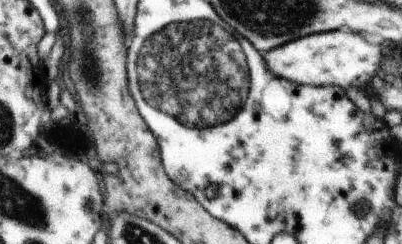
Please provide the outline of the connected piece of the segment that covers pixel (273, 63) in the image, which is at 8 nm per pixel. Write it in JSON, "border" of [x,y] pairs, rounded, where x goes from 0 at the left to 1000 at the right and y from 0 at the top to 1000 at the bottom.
{"border":[[[846,119],[801,131],[796,139],[771,139],[756,152],[744,152],[741,160],[729,160],[716,176],[704,176],[699,189],[679,193],[679,201],[667,209],[667,217],[657,217],[657,230],[662,246],[662,283],[679,311],[706,320],[709,328],[724,332],[726,340],[764,352],[841,352],[851,365],[868,365],[868,357],[888,357],[900,365],[900,348],[905,348],[905,340],[915,344],[915,332],[923,332],[920,316],[930,307],[930,291],[943,279],[940,258],[945,258],[945,225],[950,221],[955,221],[955,209],[953,217],[945,217],[945,189],[935,193],[935,184],[920,184],[920,176],[910,176],[905,160],[896,160],[896,143],[886,143],[886,135],[851,135],[851,119]]]}

